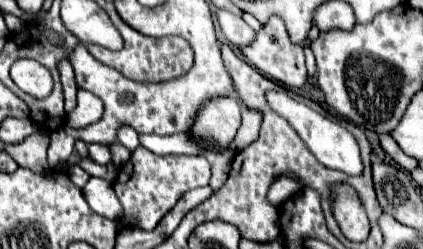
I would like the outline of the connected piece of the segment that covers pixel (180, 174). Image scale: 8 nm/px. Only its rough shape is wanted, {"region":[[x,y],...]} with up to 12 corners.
{"region":[[139,146],[113,190],[153,230],[185,192],[207,186],[205,156]]}

